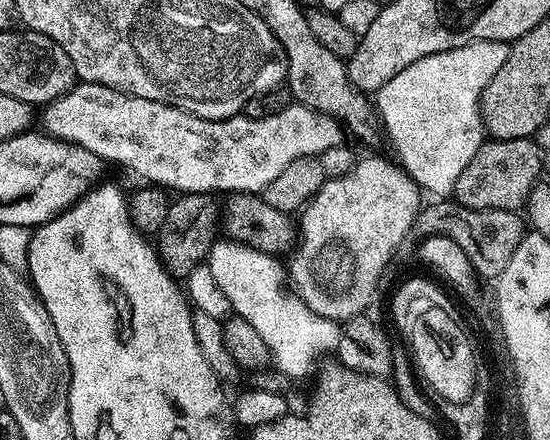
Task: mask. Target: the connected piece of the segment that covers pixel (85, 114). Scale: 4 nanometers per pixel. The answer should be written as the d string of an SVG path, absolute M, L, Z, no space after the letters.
M85 82L75 83L69 92L65 92L58 100L45 105L41 109L42 124L47 133L51 137L59 141L65 141L67 144L78 144L84 150L88 150L92 154L96 154L104 162L110 160L114 164L123 164L126 168L131 168L138 176L143 176L143 181L149 182L154 186L161 186L167 190L175 190L185 194L188 192L209 192L211 194L233 194L236 192L249 192L251 194L261 193L263 188L268 186L268 182L272 182L272 178L277 178L292 162L296 162L296 158L304 158L305 156L321 157L324 150L332 150L332 146L343 143L344 133L343 125L339 124L331 116L325 116L319 112L314 112L310 108L306 108L303 104L292 102L284 110L280 110L280 114L272 114L268 118L260 118L259 120L250 120L244 114L230 117L229 120L205 120L199 116L193 116L190 112L185 112L179 108L174 108L171 104L161 104L155 100L148 98L140 98L139 96L130 96L127 92L118 92L114 88L109 88L103 84L87 84Z

